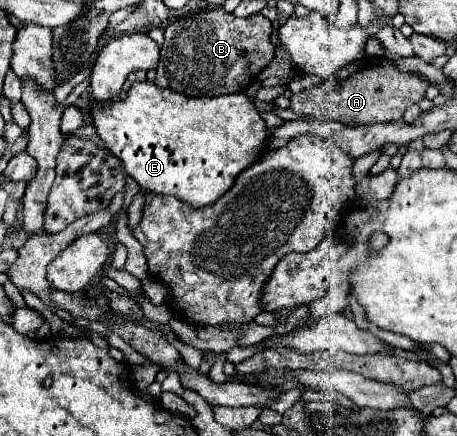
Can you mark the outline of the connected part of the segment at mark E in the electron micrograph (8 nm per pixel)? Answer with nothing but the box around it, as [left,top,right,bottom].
[92,82,270,208]

